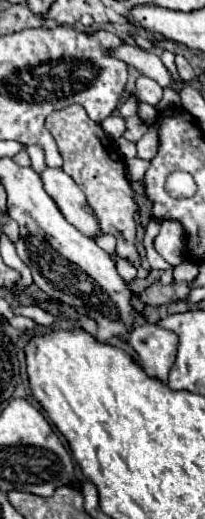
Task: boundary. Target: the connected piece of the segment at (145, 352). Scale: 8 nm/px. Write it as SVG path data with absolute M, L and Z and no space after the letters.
M142 318L137 319L137 322L139 323L132 330L132 334L126 336L128 344L138 352L140 364L148 376L168 382L168 372L176 358L176 334Z

